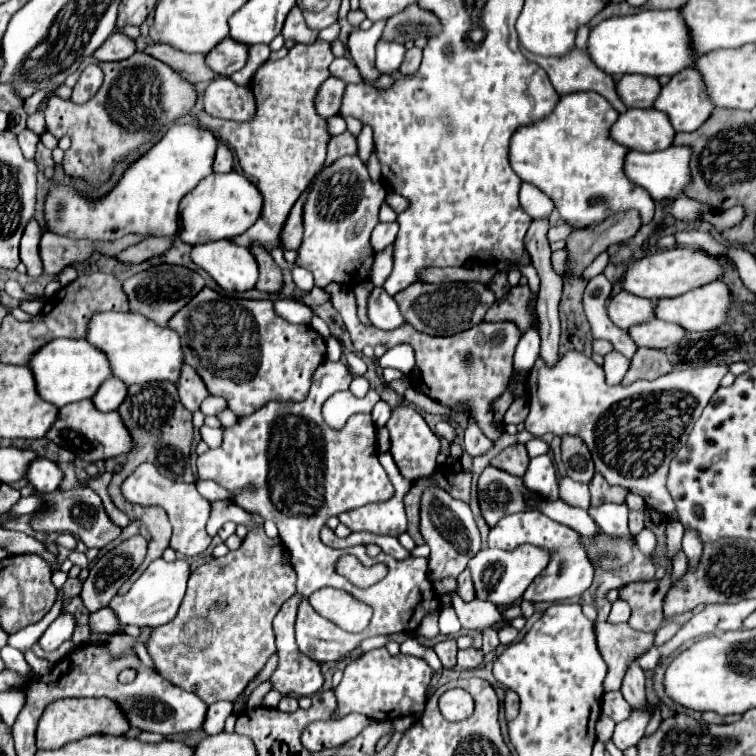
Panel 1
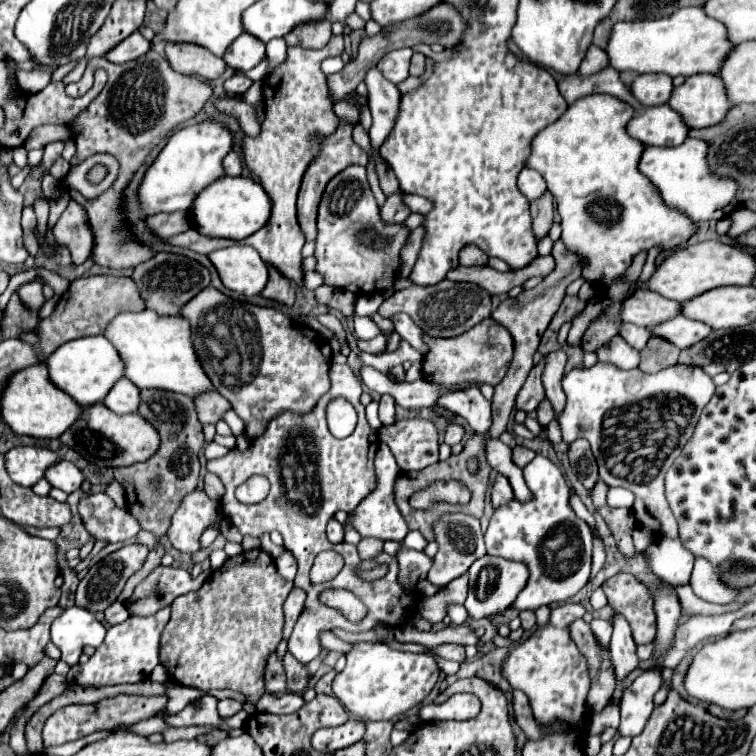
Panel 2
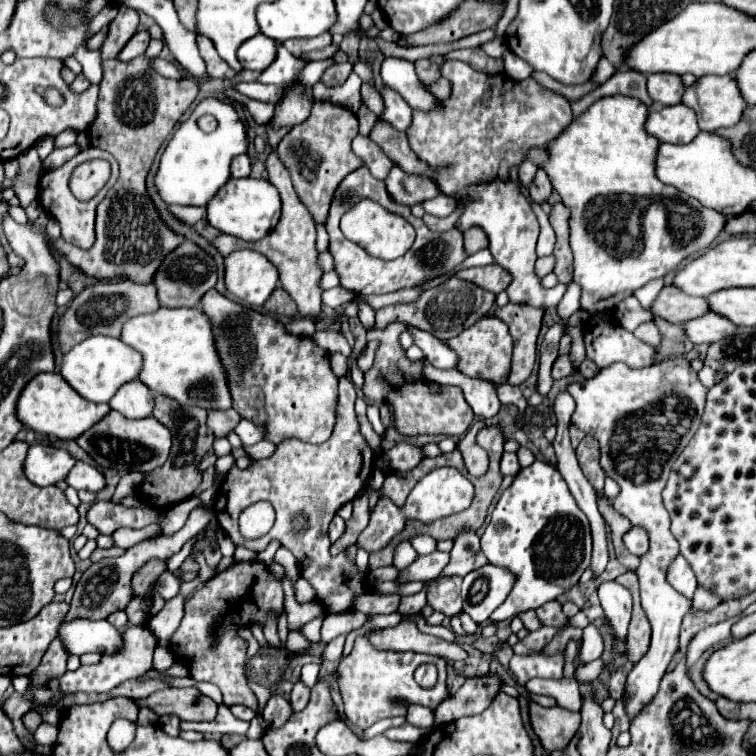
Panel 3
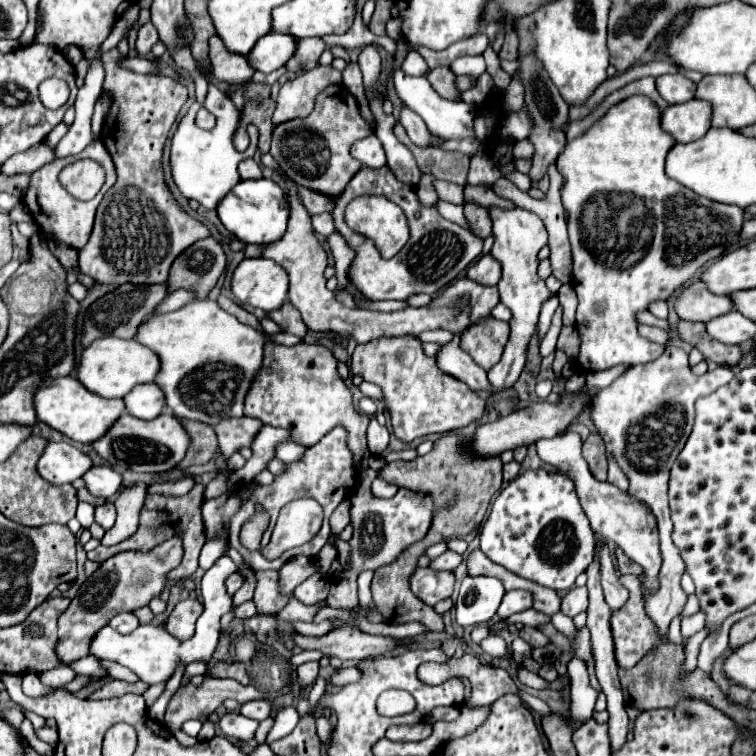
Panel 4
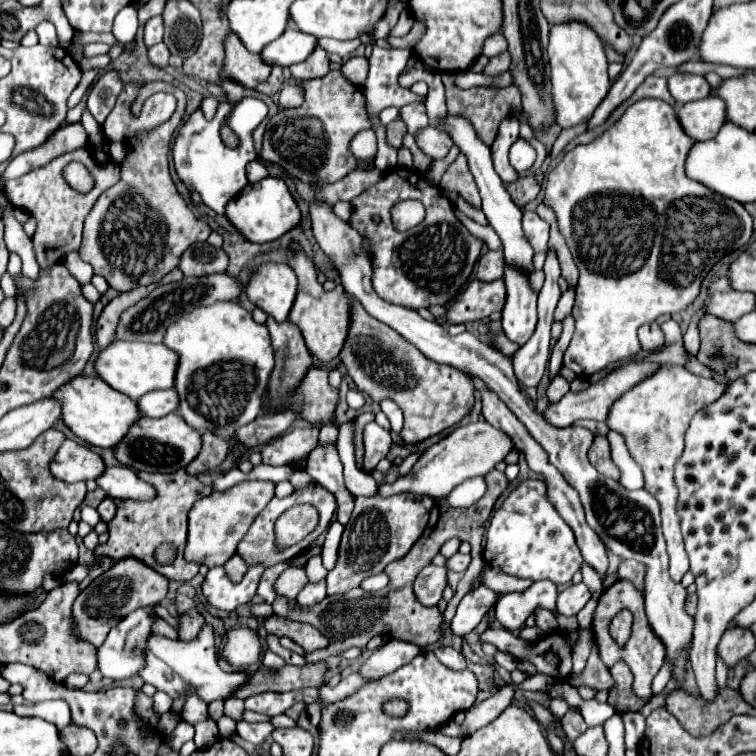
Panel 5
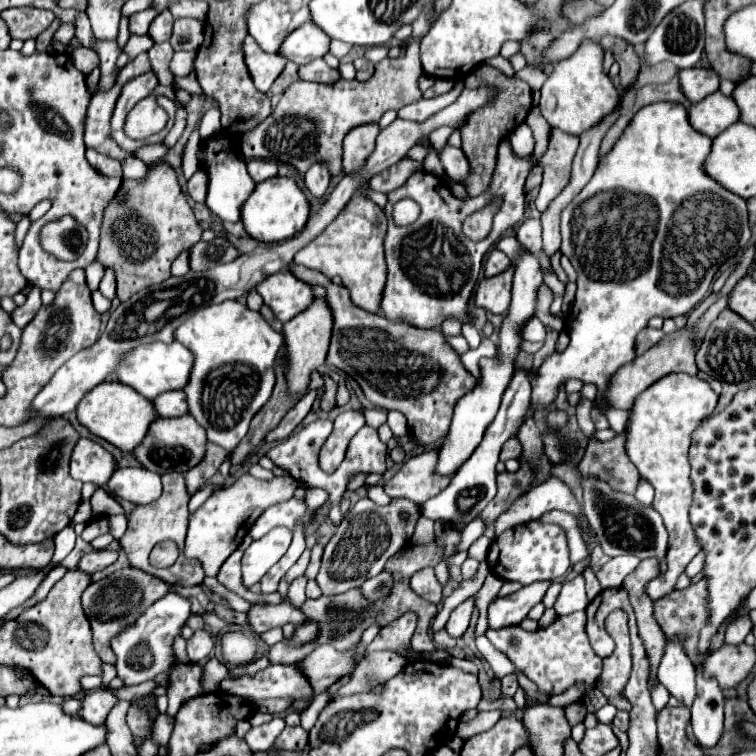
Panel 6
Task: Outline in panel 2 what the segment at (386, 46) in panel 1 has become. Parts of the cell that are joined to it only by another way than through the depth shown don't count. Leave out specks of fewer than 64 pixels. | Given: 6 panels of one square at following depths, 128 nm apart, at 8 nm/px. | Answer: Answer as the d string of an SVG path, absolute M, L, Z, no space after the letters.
M400 48L400 50L388 52L386 56L382 56L382 60L378 62L378 68L386 80L400 84L410 76L408 72L410 58L412 58L412 48Z

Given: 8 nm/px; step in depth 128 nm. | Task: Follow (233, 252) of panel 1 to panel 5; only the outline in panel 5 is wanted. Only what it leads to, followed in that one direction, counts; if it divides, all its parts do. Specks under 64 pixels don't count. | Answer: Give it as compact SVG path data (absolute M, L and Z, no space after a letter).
M264 264L252 274L246 294L276 322L284 322L298 294L298 278L286 264Z

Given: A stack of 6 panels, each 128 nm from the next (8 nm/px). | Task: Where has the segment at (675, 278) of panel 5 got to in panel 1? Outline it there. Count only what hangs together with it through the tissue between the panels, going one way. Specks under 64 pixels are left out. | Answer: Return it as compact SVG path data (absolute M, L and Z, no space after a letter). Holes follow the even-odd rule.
M578 92L562 96L552 116L532 126L518 128L510 140L510 164L514 172L524 182L544 190L552 198L560 218L574 230L600 224L616 212L626 210L638 210L642 224L654 218L652 196L624 172L628 148L616 144L610 136L610 128L618 116L620 114L604 96L596 92ZM612 350L610 354L604 356L604 372L606 372L606 380L608 384L620 384L624 374L628 372L630 360L626 356L622 356L620 352Z

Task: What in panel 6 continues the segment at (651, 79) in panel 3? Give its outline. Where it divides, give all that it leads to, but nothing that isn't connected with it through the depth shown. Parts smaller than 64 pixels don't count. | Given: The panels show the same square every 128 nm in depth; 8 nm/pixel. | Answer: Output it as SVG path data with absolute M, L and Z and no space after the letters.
M712 68L680 70L680 86L690 102L698 102L718 90L720 76Z

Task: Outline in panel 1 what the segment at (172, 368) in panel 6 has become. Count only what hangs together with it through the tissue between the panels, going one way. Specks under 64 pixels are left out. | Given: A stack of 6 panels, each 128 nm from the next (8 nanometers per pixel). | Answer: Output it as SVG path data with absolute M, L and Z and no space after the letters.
M52 340L52 344L46 344L32 356L28 364L36 376L36 388L40 396L56 406L66 406L72 402L80 402L86 398L92 398L98 388L112 378L112 368L108 362L108 356L88 340Z

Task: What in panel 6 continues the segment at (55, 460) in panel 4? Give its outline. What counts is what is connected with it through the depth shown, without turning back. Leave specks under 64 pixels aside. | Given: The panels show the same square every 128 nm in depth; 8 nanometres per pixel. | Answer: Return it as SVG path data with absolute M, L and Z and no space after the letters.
M90 438L78 440L72 460L70 474L80 482L92 482L98 486L106 486L116 470L116 458L98 442Z

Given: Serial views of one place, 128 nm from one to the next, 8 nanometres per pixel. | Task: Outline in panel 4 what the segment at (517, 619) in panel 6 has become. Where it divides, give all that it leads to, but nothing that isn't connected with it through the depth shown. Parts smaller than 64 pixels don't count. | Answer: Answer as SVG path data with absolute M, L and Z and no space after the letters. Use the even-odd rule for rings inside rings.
M511 590L505 593L497 614L502 620L506 620L512 614L524 612L524 610L531 608L531 606L532 596L530 592L526 590ZM556 612L554 616L552 616L552 624L562 632L562 634L576 634L576 626L572 624L572 618L568 618L566 614L562 614L562 612Z

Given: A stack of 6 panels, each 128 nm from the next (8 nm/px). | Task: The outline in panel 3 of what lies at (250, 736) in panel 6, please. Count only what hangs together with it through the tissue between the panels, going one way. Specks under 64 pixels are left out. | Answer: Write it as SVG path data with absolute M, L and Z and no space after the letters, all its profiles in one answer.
M220 704L218 716L208 722L180 722L180 730L194 730L194 732L210 732L210 734L246 734L248 732L248 722L236 718L226 704Z

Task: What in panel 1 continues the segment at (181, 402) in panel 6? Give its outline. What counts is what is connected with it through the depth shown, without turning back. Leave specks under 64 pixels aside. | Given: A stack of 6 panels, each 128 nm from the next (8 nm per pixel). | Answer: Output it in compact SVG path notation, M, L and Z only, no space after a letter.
M110 378L100 386L100 392L96 392L92 402L102 412L112 412L118 410L118 406L124 402L126 396L128 396L128 386L118 378Z

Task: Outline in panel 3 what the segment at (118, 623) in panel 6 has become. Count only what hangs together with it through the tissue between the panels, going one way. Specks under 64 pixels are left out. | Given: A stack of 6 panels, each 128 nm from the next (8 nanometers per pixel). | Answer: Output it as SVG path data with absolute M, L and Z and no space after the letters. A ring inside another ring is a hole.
M194 508L186 520L186 524L174 532L174 534L158 534L154 538L148 538L132 548L128 548L122 556L116 556L116 558L102 558L100 562L92 564L80 578L80 582L76 584L76 590L74 590L74 598L70 602L70 610L64 618L64 622L72 622L72 620L78 620L78 618L86 618L86 620L102 620L106 618L108 614L116 612L116 610L124 610L130 600L134 598L134 590L132 590L132 578L134 574L146 566L150 560L158 558L162 560L164 564L168 562L168 558L176 552L182 550L182 546L202 528L206 528L210 524L210 520L214 520L214 512L208 510L208 508ZM56 638L46 654L44 654L44 660L40 662L40 668L36 668L36 674L32 674L34 680L40 680L40 684L48 682L52 676L60 678L64 672L66 672L66 660L68 660L68 650L64 648L62 640Z

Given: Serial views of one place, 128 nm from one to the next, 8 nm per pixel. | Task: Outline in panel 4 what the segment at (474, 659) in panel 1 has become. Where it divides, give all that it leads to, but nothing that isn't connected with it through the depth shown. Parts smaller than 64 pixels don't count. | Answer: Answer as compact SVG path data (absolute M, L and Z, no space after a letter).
M354 628L332 630L320 638L304 636L298 632L292 632L290 636L294 644L300 646L302 650L318 650L326 656L336 656L340 660L364 660L368 656L380 656L386 650L392 650L396 646L396 640L370 636Z

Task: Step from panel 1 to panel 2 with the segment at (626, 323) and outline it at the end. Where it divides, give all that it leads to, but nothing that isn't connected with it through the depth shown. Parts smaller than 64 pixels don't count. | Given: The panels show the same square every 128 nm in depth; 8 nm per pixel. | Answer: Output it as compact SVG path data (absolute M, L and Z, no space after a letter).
M636 290L622 302L622 320L638 326L654 328L678 316L680 310L682 310L682 304L676 300L668 300L658 292Z

